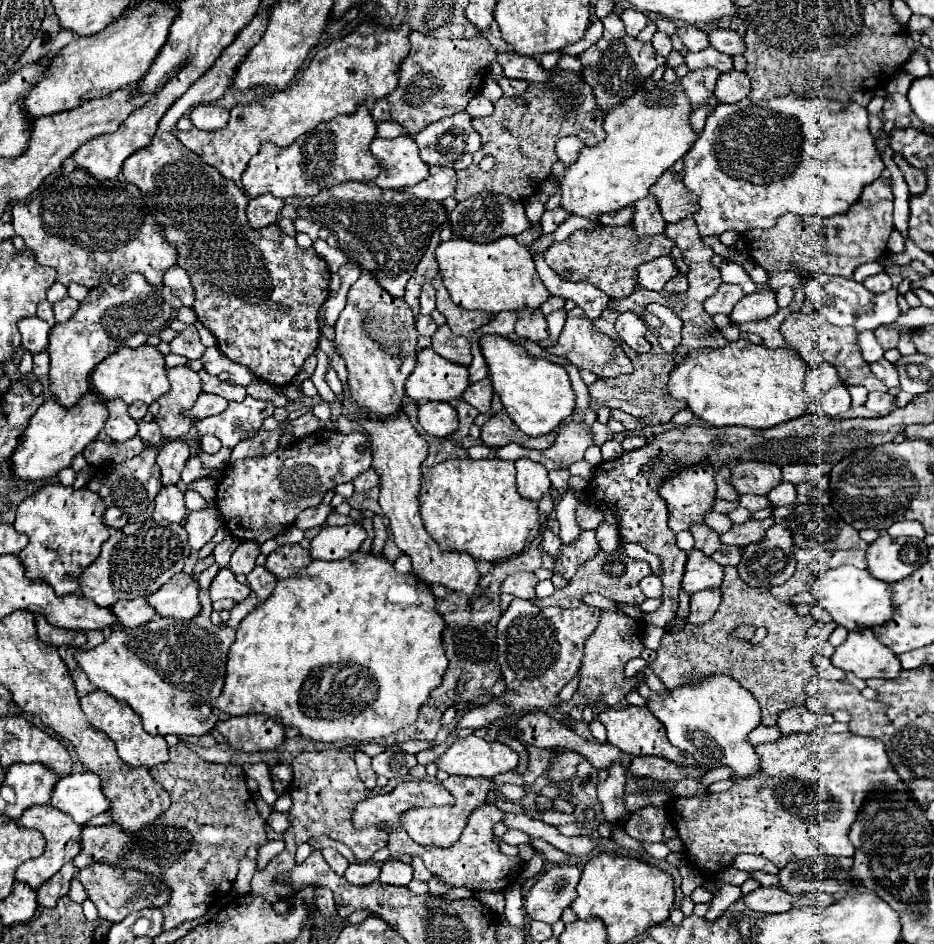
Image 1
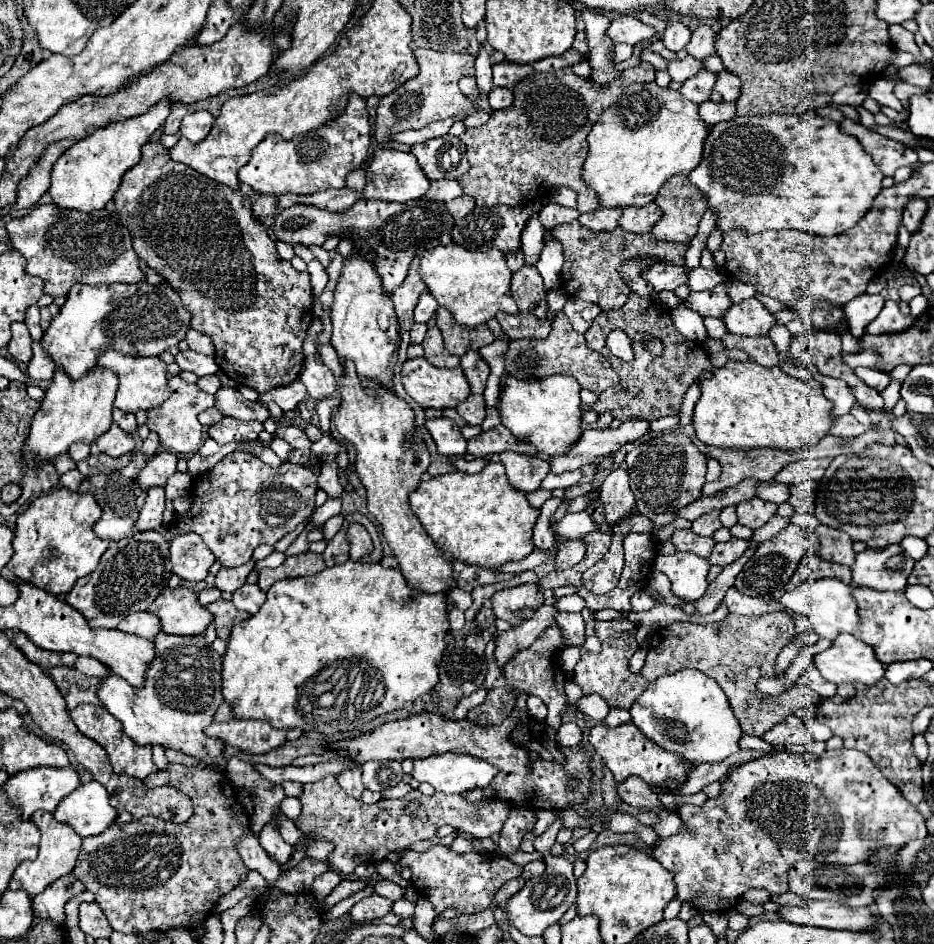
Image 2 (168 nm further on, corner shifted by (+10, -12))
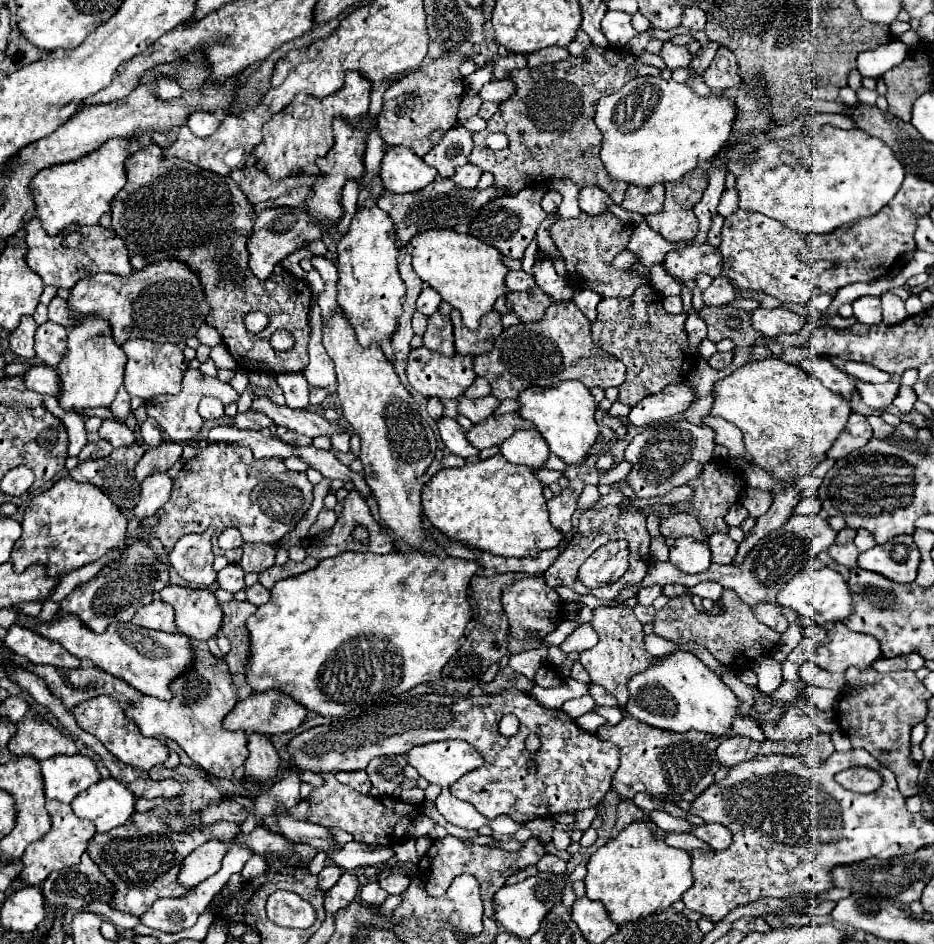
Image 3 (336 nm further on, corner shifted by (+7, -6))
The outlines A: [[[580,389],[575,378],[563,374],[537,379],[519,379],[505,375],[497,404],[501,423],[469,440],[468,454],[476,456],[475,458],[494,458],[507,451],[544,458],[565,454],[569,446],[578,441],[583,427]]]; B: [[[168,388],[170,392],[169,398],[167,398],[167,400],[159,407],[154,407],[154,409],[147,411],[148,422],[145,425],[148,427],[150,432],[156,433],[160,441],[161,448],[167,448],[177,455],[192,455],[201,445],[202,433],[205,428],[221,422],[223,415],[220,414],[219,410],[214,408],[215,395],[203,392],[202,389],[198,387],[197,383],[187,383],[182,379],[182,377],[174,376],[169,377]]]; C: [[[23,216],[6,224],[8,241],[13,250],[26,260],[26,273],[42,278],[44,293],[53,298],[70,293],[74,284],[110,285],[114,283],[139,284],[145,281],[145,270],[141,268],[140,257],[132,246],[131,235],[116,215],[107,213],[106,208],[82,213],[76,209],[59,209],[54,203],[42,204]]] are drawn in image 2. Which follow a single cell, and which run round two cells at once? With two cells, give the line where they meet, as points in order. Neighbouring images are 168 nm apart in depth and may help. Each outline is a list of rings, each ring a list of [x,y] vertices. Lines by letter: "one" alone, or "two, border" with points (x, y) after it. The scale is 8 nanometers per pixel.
A: two, border (501, 423), (518, 442), (530, 444), (539, 454)
B: two, border (213, 407), (207, 407), (197, 416), (199, 423), (204, 428)
C: one

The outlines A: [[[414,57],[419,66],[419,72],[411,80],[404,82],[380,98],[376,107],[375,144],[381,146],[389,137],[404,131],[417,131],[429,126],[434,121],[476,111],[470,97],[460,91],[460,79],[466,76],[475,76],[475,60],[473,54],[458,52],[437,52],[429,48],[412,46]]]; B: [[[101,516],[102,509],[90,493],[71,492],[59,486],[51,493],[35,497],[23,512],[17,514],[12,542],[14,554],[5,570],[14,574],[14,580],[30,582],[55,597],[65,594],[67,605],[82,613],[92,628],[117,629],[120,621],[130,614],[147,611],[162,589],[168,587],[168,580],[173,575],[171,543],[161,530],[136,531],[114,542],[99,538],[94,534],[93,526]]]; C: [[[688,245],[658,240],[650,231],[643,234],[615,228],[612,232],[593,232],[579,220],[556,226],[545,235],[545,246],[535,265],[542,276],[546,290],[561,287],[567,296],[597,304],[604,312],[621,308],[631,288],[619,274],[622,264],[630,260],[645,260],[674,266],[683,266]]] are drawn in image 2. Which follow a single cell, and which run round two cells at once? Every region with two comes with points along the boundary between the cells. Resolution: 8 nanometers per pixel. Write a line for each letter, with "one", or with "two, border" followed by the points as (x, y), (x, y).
A: one
B: two, border (110, 541), (108, 547), (101, 554), (96, 567), (81, 576), (65, 595)
C: two, border (550, 232), (561, 245), (562, 264), (558, 276), (560, 285)

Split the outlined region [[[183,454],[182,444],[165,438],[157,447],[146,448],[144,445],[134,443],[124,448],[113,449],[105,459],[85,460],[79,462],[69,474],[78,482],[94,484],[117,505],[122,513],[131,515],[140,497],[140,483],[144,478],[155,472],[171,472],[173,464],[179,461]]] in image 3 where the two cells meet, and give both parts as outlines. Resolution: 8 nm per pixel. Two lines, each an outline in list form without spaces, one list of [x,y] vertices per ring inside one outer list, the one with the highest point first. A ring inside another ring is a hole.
[[[165,438],[157,447],[147,448],[141,460],[135,467],[135,476],[138,482],[155,472],[171,472],[173,464],[179,461],[183,454],[182,444]]]
[[[137,443],[124,448],[116,448],[105,459],[101,458],[79,462],[77,466],[69,471],[69,474],[71,478],[78,482],[94,484],[111,499],[111,503],[119,507],[122,513],[131,515],[139,500],[141,491],[140,482],[137,481],[135,476],[135,467],[137,462],[143,457],[146,449],[144,445],[139,446]]]

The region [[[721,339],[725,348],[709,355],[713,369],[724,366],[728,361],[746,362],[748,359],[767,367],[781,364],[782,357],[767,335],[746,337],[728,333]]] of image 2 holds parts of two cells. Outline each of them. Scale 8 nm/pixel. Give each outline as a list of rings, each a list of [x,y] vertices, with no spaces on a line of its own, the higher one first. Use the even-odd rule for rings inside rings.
[[[728,333],[721,338],[728,349],[745,350],[750,359],[767,367],[781,364],[782,357],[769,336],[746,337]]]
[[[722,348],[716,354],[709,355],[709,359],[713,369],[715,369],[724,366],[728,361],[746,362],[750,356],[745,350]]]

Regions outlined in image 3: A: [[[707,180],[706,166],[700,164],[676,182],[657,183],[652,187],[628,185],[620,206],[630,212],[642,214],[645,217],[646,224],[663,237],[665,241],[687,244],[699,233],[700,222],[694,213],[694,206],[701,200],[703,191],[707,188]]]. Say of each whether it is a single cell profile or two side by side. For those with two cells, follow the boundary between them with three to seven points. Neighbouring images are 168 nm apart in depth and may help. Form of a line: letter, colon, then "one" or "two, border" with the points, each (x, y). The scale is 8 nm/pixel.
A: two, border (664, 184), (665, 191), (662, 207), (658, 211), (644, 216)

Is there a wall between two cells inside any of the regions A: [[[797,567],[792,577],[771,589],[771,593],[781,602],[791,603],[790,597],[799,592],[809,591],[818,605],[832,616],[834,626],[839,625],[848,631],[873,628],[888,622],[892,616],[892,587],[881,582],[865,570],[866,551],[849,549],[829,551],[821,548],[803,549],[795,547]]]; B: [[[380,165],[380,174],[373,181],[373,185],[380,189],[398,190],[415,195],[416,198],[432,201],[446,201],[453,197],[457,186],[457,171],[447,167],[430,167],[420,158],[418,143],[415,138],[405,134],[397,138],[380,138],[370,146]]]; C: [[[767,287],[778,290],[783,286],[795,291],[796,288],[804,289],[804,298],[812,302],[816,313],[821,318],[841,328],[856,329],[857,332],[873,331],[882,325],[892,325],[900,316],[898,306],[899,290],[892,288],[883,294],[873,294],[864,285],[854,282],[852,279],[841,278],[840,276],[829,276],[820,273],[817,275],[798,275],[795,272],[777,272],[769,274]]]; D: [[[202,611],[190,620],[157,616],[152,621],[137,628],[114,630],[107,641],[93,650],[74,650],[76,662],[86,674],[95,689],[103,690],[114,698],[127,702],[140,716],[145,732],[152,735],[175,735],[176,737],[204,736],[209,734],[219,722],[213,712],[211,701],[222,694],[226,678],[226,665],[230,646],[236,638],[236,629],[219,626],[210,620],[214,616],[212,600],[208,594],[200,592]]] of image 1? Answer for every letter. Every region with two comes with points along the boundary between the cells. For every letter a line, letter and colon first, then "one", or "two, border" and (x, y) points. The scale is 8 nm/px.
A: two, border (864, 569), (853, 564), (840, 564), (830, 567), (815, 579), (809, 590)
B: two, border (430, 167), (429, 174), (422, 181), (402, 190)
C: one
D: one

